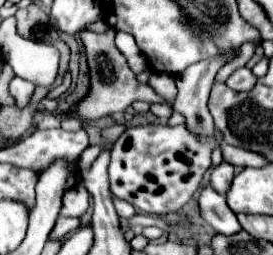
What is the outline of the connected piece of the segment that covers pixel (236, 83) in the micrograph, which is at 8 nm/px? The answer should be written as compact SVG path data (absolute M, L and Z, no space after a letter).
M241 67L237 69L227 81L225 81L233 91L251 91L257 83L257 77L253 75L253 71L249 67Z

